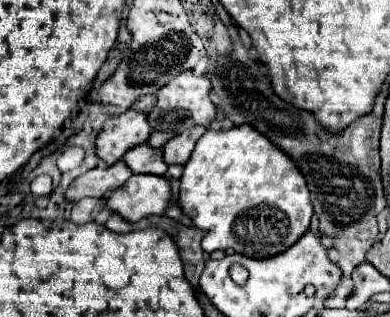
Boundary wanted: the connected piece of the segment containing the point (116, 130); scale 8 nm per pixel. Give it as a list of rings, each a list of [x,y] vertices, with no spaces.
[[[127,110],[119,116],[109,118],[95,140],[97,158],[107,166],[115,164],[123,158],[123,154],[143,142],[147,142],[151,128],[143,112]]]

